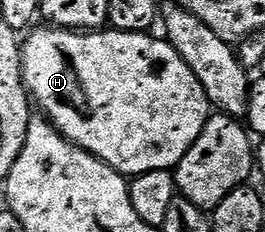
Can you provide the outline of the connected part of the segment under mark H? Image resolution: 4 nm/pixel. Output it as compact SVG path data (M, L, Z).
M55 25L43 26L37 26L27 36L29 39L25 38L23 40L20 52L20 72L24 75L24 88L28 90L31 102L37 108L40 106L44 110L41 111L43 118L47 119L55 127L56 132L64 139L68 139L73 146L89 151L94 157L98 157L103 163L110 165L115 171L120 172L125 177L135 177L151 171L172 171L177 167L182 161L184 154L194 145L194 141L198 141L198 137L210 117L210 104L206 93L202 89L202 85L198 85L198 77L194 77L194 72L191 71L190 65L186 65L186 61L182 61L182 57L178 57L178 49L174 49L174 45L170 45L167 39L163 37L155 39L155 34L143 31L97 29L85 33Z

